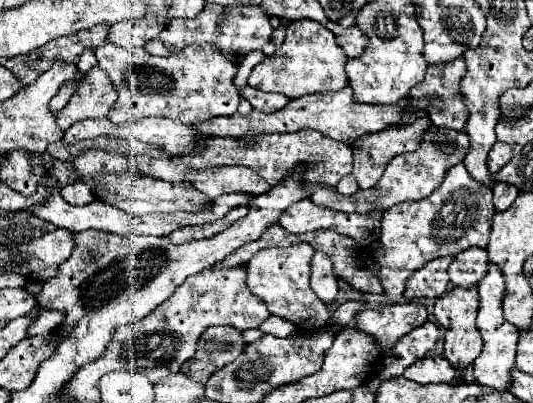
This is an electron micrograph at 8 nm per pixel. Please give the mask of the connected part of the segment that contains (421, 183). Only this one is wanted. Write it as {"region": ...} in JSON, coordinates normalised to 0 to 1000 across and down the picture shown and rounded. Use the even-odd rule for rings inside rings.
{"region":[[[807,315],[807,325],[799,325],[784,375],[773,380],[758,380],[758,385],[743,385],[728,414],[724,429],[717,434],[717,444],[739,444],[739,454],[717,454],[709,449],[702,464],[694,469],[675,469],[664,484],[638,484],[630,469],[619,464],[597,464],[589,474],[589,484],[582,489],[593,509],[600,514],[615,514],[627,524],[642,524],[642,529],[720,529],[728,524],[735,509],[754,504],[754,499],[784,499],[795,494],[799,484],[807,484],[818,464],[826,464],[826,454],[833,449],[833,434],[841,429],[844,414],[859,409],[871,400],[874,380],[878,380],[878,360],[871,360],[874,335],[859,335],[859,325],[837,325],[826,315]],[[807,444],[814,444],[814,454],[807,454]]]}

